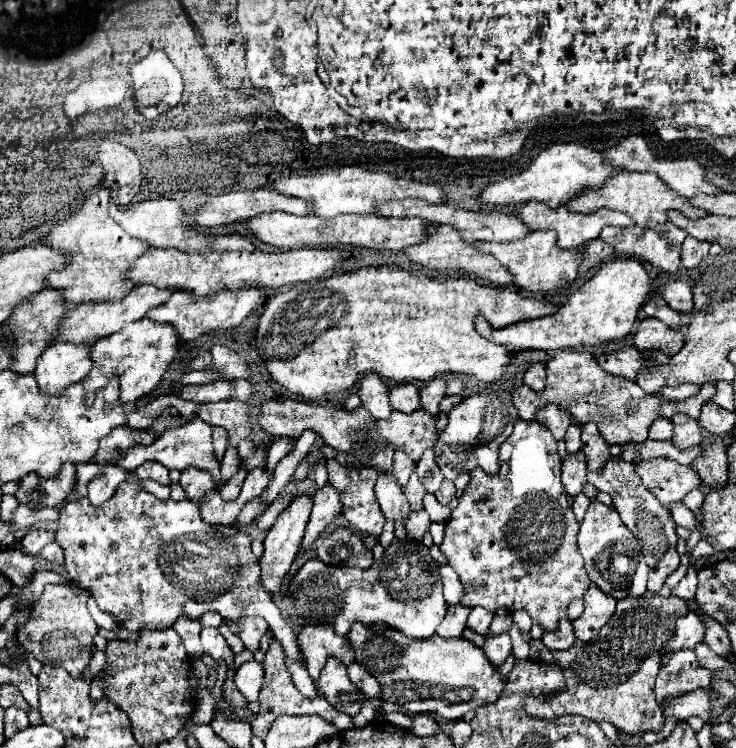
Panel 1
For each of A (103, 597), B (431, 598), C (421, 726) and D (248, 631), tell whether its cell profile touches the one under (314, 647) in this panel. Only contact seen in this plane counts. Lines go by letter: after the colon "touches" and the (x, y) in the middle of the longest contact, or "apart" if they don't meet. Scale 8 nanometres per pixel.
A: touches (297, 644)
B: touches (324, 623)
C: apart
D: apart

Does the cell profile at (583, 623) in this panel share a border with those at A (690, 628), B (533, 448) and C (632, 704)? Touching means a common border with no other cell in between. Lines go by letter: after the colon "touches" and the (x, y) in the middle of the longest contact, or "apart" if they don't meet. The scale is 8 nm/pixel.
A: apart
B: touches (586, 591)
C: touches (611, 615)

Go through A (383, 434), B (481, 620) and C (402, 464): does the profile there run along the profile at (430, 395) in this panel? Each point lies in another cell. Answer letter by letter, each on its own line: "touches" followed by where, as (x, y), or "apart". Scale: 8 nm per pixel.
A: touches (426, 411)
B: apart
C: apart

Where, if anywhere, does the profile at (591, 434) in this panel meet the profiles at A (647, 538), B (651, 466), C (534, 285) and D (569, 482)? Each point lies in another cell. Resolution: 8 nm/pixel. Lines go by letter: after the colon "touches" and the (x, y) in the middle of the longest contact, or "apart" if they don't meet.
A: touches (602, 468)
B: apart
C: apart
D: touches (586, 461)

